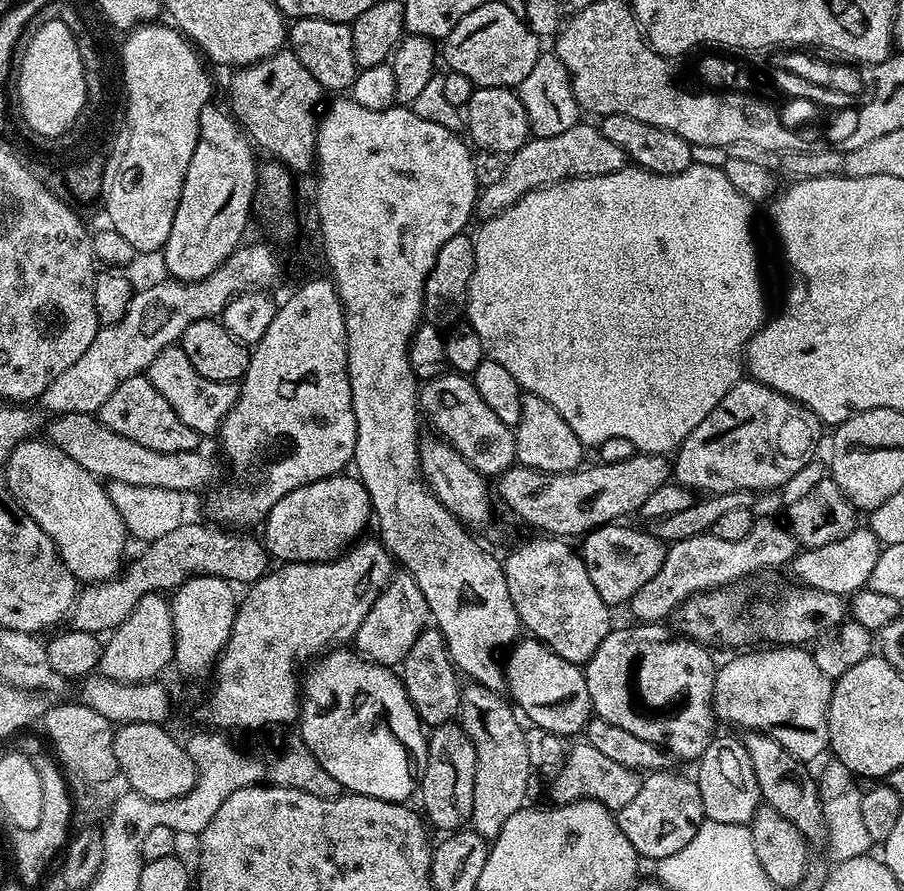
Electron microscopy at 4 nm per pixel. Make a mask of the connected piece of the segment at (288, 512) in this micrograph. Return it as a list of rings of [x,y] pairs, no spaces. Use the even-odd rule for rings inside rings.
[[[352,474],[324,476],[290,490],[269,510],[262,521],[262,543],[269,557],[286,564],[303,560],[334,560],[353,542],[365,535],[364,527],[372,516],[368,491]],[[349,475],[349,476],[348,476]],[[364,532],[364,533],[363,533]]]

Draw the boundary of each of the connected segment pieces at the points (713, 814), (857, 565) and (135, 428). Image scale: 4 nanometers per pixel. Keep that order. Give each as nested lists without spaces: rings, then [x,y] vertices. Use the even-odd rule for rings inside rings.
[[[717,735],[706,746],[695,765],[694,779],[702,794],[705,817],[714,822],[751,825],[757,808],[761,807],[758,778],[754,778],[754,766],[743,743],[732,736]]]
[[[858,526],[846,538],[838,538],[838,542],[830,542],[830,546],[805,548],[792,559],[790,571],[797,576],[799,583],[805,588],[817,588],[833,592],[842,597],[859,592],[865,587],[874,574],[874,565],[878,563],[882,546],[878,538],[866,526]]]
[[[147,375],[126,378],[106,402],[102,402],[98,418],[114,434],[122,434],[122,438],[130,438],[130,442],[138,442],[138,446],[150,446],[150,450],[163,452],[195,452],[201,447],[201,433],[196,432],[178,414],[174,414],[174,406],[154,390]]]

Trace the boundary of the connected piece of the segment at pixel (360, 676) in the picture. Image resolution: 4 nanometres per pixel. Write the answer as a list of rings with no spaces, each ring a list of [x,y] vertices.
[[[332,650],[327,654],[321,655],[311,665],[313,668],[305,676],[303,673],[302,699],[298,704],[298,721],[300,720],[299,739],[314,754],[314,758],[318,758],[322,770],[326,770],[326,774],[330,774],[330,778],[334,778],[340,783],[341,789],[347,790],[349,793],[357,796],[369,796],[370,798],[378,798],[379,800],[389,800],[395,804],[411,801],[411,796],[413,799],[417,795],[420,787],[420,776],[424,773],[424,765],[428,763],[428,736],[426,735],[425,725],[420,723],[420,715],[414,710],[414,706],[406,694],[403,679],[397,673],[395,676],[392,673],[395,671],[391,667],[383,664],[375,664],[373,660],[366,660],[363,656],[352,650],[349,650],[349,652],[340,651],[344,650]]]

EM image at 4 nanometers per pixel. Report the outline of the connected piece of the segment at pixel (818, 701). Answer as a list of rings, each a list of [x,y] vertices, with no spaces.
[[[764,646],[761,652],[744,652],[741,656],[736,656],[733,660],[728,660],[725,664],[721,663],[716,669],[716,681],[714,682],[714,690],[712,691],[712,710],[716,713],[717,721],[728,724],[745,724],[745,729],[762,732],[773,736],[779,744],[790,754],[794,754],[794,758],[805,762],[812,762],[815,756],[820,756],[823,752],[829,751],[828,746],[828,711],[830,710],[830,698],[832,697],[832,685],[834,681],[826,674],[822,674],[822,670],[818,670],[818,662],[814,662],[811,651],[804,646]]]

